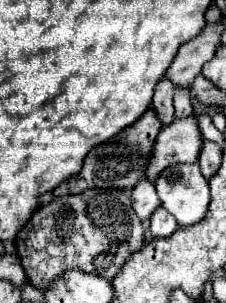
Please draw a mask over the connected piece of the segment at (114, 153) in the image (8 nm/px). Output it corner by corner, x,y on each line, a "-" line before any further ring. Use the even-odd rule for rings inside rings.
147,110
133,126
125,128
121,134
117,134
113,138
113,146
103,144
103,146
93,148
85,158
83,170
77,176
63,182
61,186
57,186
53,190
53,196
81,194
89,188
119,188
119,190
135,188
137,182
145,176
145,166
149,164
149,156
151,156
151,148
155,144
155,136
161,130
161,122
157,122
157,120
159,118
155,116
155,112

